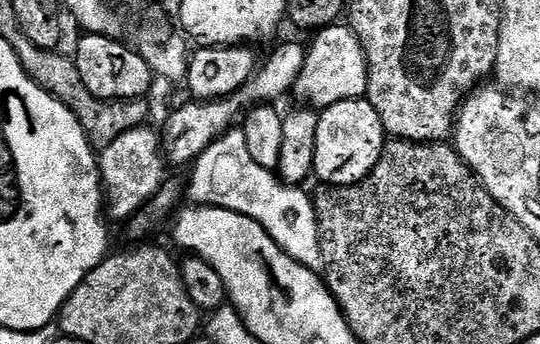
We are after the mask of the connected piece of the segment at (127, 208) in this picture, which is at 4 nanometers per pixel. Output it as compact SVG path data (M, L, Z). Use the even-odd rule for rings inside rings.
M151 125L121 133L113 145L102 148L98 156L99 178L103 184L105 211L112 220L130 220L131 216L142 211L153 196L162 189L168 178L169 164L165 158L165 143Z

